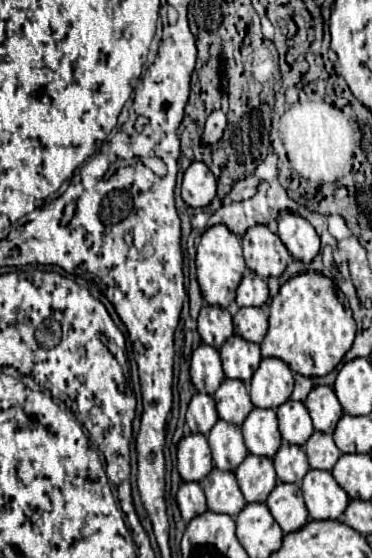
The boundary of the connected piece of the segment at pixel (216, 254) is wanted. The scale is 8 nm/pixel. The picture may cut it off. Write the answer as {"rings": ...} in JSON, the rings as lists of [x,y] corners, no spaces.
{"rings":[[[215,224],[207,228],[201,234],[201,240],[197,244],[197,278],[203,296],[207,298],[207,304],[217,304],[217,306],[229,306],[235,300],[235,290],[245,276],[247,266],[241,254],[241,238],[227,230],[223,224]]]}

